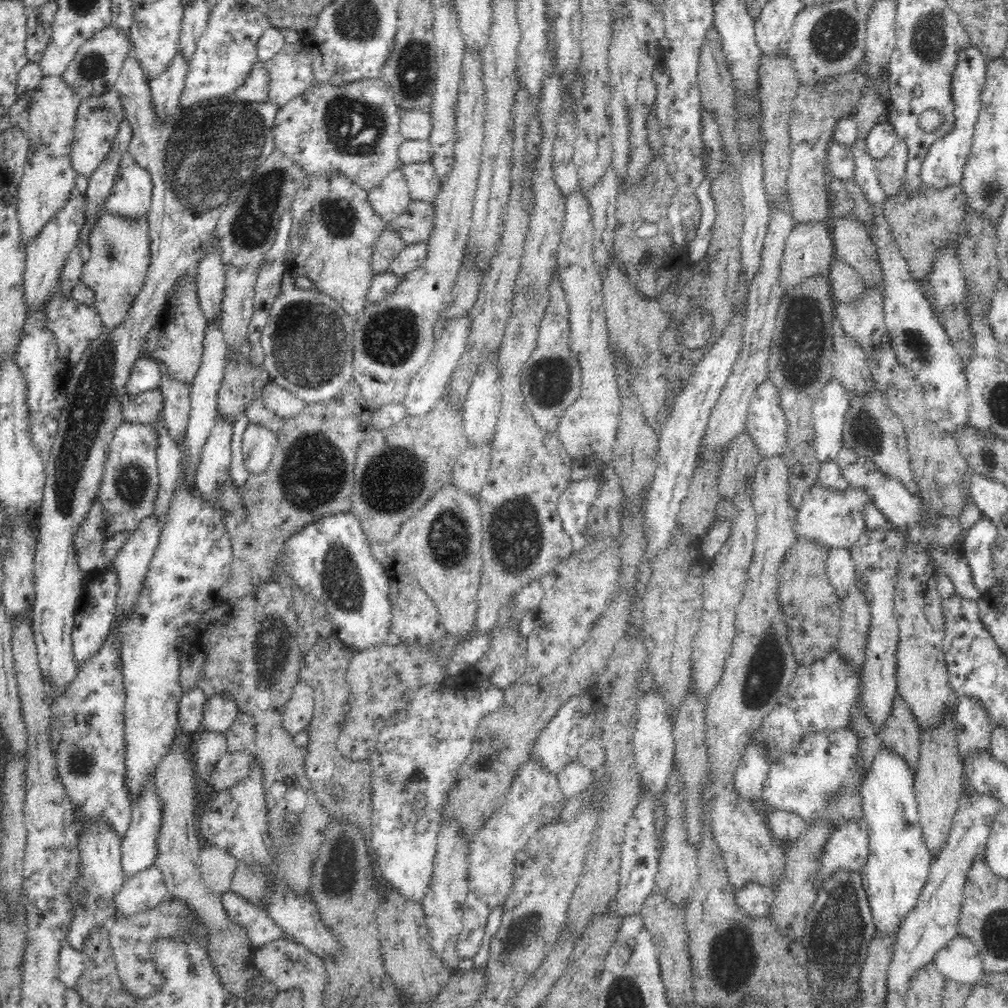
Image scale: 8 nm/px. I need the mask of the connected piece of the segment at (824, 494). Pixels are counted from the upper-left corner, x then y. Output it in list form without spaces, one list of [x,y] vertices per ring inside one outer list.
[[[820,484],[814,485],[810,492],[803,496],[797,508],[797,540],[817,540],[834,548],[849,549],[858,542],[859,536],[868,529],[863,517],[864,505],[872,503],[871,498],[863,491],[849,487],[844,492],[833,491]]]

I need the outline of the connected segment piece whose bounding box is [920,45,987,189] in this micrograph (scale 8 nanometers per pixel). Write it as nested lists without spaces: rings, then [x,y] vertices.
[[[970,45],[968,48],[958,51],[958,60],[953,72],[954,76],[952,76],[952,100],[956,105],[956,124],[948,134],[930,146],[928,156],[924,158],[920,171],[923,183],[930,187],[943,189],[948,185],[957,185],[962,180],[964,167],[972,152],[974,128],[982,106],[981,96],[986,82],[986,65],[986,58],[980,53],[978,47]]]

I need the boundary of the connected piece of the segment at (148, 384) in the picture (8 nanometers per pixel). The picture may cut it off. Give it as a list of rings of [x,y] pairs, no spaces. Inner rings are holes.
[[[145,354],[132,368],[130,378],[126,384],[126,393],[130,396],[138,396],[143,392],[160,387],[162,378],[162,365]]]

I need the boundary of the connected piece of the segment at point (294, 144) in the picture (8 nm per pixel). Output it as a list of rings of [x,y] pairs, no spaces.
[[[382,78],[356,80],[342,86],[315,81],[302,96],[292,98],[279,108],[273,127],[275,149],[298,164],[307,178],[337,170],[342,176],[369,191],[377,187],[391,170],[401,166],[399,149],[405,142],[400,134],[401,114],[402,110],[394,101],[393,91]]]

